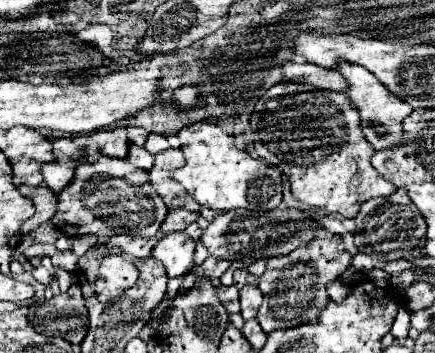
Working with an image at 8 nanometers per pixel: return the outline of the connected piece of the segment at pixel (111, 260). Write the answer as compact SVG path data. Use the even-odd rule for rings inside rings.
M108 254L100 264L100 274L96 280L96 298L100 302L110 302L132 288L138 280L138 268L122 256Z

